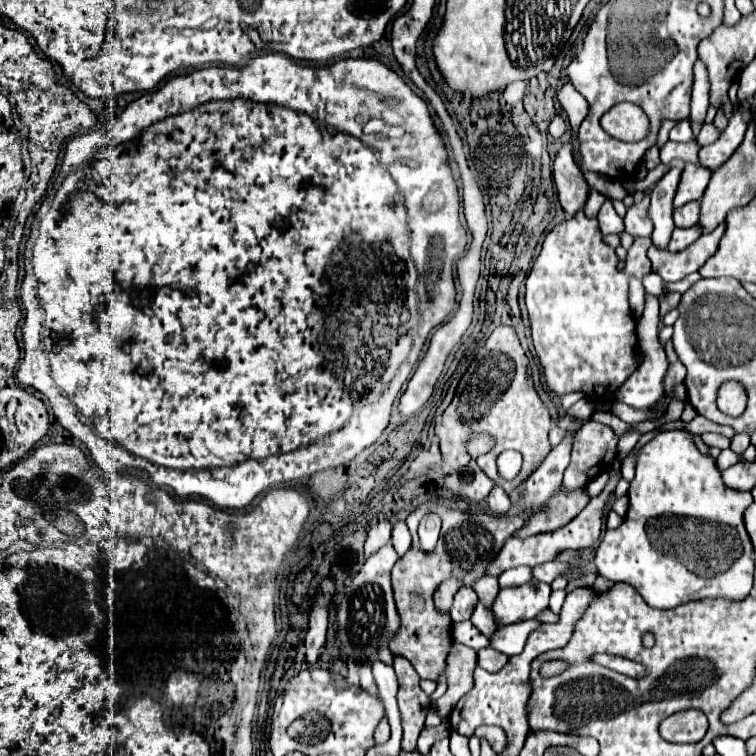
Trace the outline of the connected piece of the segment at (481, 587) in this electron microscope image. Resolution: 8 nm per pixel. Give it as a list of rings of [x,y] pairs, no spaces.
[[[481,576],[471,586],[473,586],[473,590],[479,594],[479,598],[483,600],[483,604],[487,604],[487,608],[492,613],[493,602],[495,602],[497,592],[500,590],[497,576]]]

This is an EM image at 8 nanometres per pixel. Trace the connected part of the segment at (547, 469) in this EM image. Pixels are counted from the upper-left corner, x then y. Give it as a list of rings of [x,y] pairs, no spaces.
[[[571,422],[567,426],[567,436],[559,442],[559,446],[555,446],[547,458],[543,460],[543,464],[539,466],[539,470],[527,480],[525,484],[525,492],[523,492],[523,502],[519,504],[519,508],[535,512],[539,510],[547,498],[553,496],[553,492],[559,488],[561,480],[563,480],[563,470],[569,464],[569,454],[573,448],[573,436],[579,432],[579,428],[583,426],[583,422]]]

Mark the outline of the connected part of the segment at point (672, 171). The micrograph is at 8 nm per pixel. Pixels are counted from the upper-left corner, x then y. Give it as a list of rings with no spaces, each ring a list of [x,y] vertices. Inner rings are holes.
[[[671,166],[665,172],[665,176],[653,186],[653,190],[649,194],[651,206],[647,210],[647,216],[653,222],[651,240],[659,248],[667,248],[671,232],[675,228],[675,224],[673,224],[673,204],[671,202],[673,202],[677,184],[679,184],[679,176],[681,176],[681,170],[677,166]]]

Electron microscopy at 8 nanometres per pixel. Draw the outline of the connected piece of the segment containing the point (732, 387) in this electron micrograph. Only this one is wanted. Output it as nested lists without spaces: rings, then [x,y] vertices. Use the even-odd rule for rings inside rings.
[[[725,382],[719,390],[719,398],[717,398],[717,404],[719,404],[719,410],[723,410],[725,414],[731,414],[731,416],[739,416],[743,410],[745,410],[745,390],[733,382]]]

